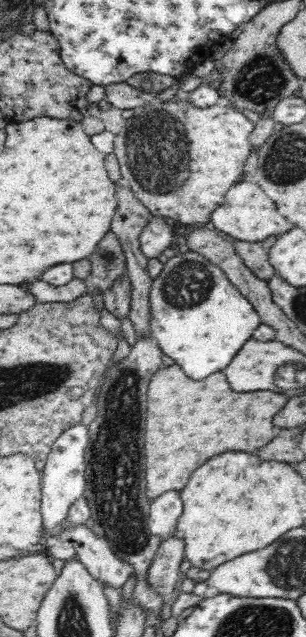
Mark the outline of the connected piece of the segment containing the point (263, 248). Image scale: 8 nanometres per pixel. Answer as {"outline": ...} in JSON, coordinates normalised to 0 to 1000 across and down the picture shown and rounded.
{"outline":[[[886,369],[866,378],[817,381],[771,377],[761,383],[801,419],[869,444],[902,429],[892,416],[879,413],[879,392],[895,385],[895,378],[902,378],[902,370]]]}

